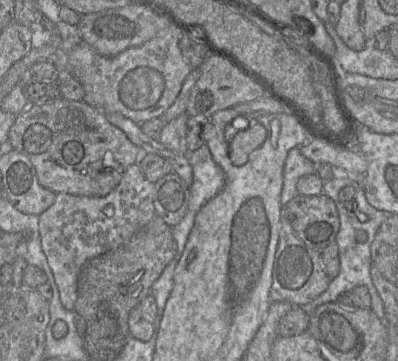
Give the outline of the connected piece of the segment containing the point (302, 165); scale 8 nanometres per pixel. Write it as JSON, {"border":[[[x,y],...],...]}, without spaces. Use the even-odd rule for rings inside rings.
{"border":[[[300,147],[289,150],[283,171],[280,203],[285,206],[295,195],[297,181],[303,175],[316,173],[316,165],[300,152]]]}

